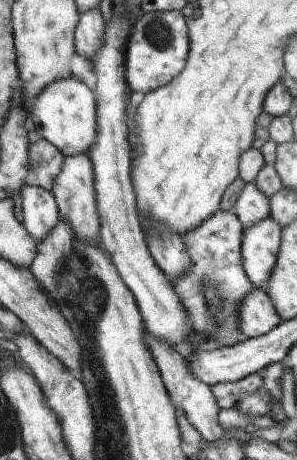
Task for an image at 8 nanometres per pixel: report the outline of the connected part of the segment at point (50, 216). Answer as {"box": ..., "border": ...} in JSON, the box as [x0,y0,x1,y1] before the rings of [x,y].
{"box":[22,183,60,242],"border":[[[30,183],[24,187],[22,226],[35,242],[42,242],[60,222],[60,211],[51,191]]]}

